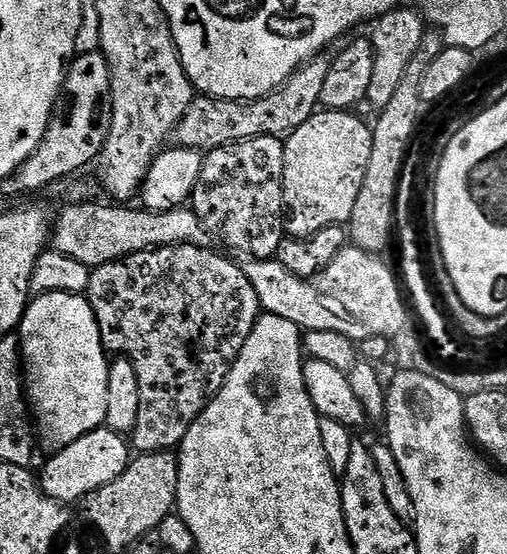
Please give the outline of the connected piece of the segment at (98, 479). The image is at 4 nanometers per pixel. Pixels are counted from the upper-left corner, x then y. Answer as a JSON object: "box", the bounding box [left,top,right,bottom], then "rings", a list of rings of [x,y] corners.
{"box":[39,428,131,504],"rings":[[[98,428],[79,436],[71,444],[56,451],[39,470],[39,485],[46,498],[53,498],[62,504],[80,503],[95,488],[103,488],[103,484],[111,484],[119,472],[129,467],[131,446],[122,435],[108,428]]]}

